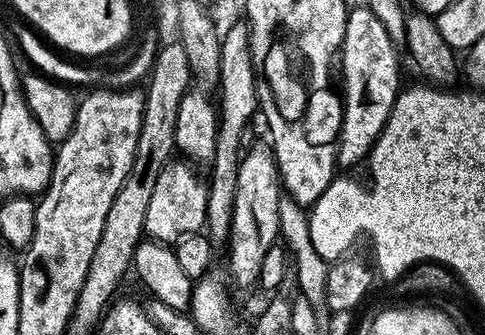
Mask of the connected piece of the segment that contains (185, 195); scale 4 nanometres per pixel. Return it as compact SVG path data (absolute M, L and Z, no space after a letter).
M173 159L165 165L154 183L150 208L146 210L145 234L151 240L177 243L192 234L199 234L205 228L208 187L205 178L199 177L187 160Z

